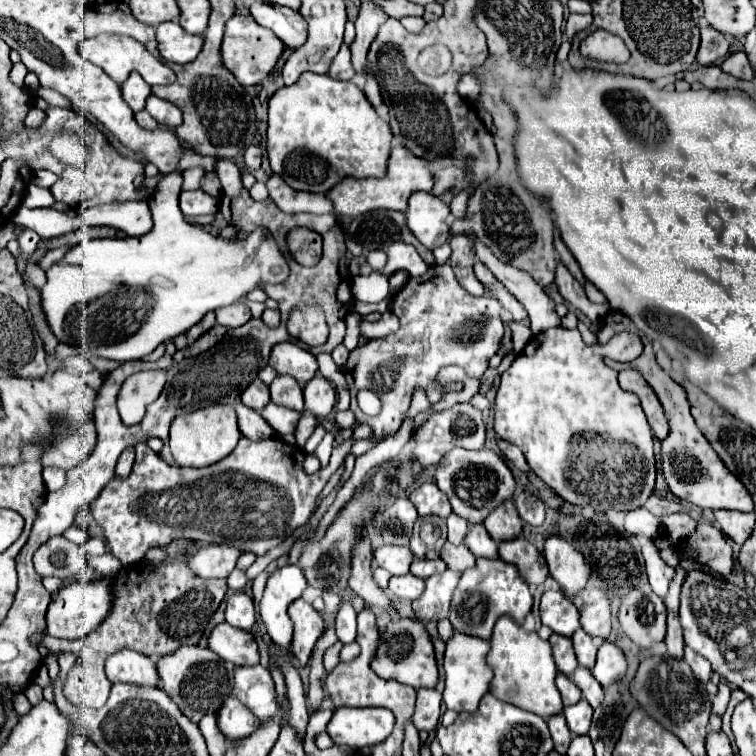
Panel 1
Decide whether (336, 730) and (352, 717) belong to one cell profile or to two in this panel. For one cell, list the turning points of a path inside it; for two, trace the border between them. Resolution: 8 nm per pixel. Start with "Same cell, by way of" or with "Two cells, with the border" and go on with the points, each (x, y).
Same cell, by way of (343, 721)

